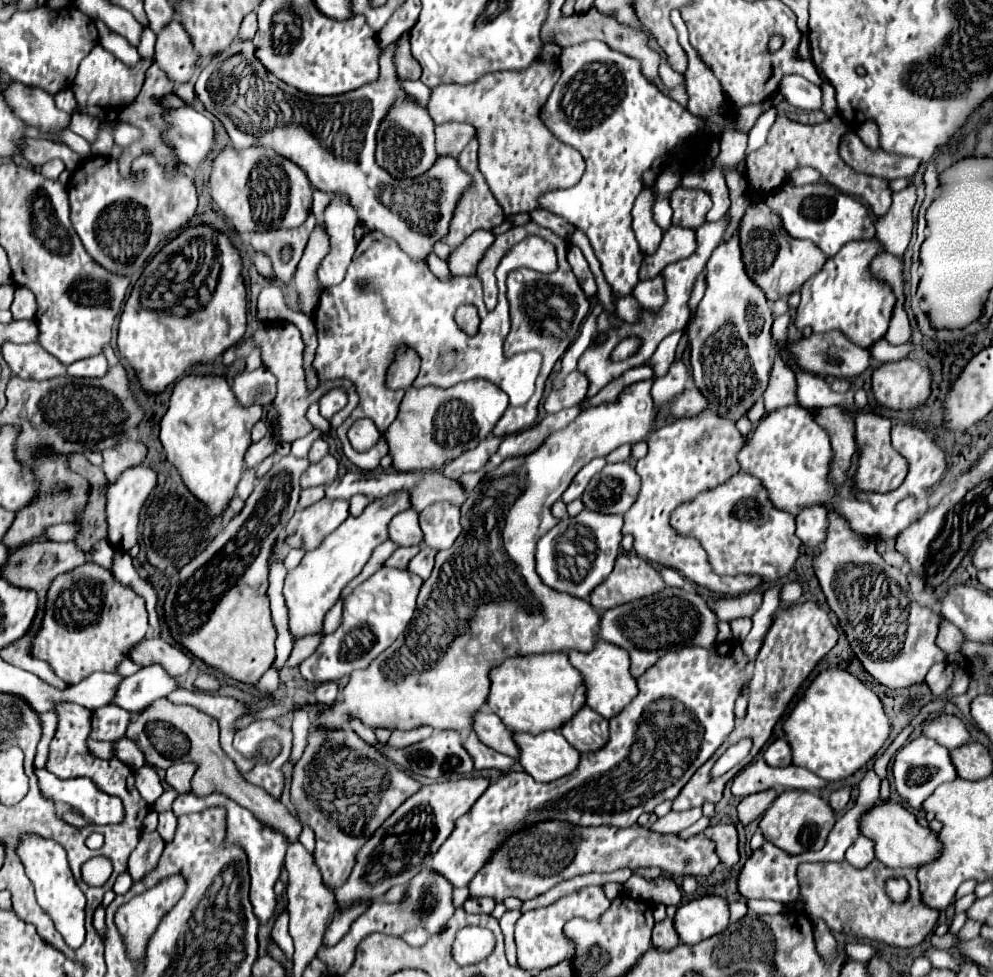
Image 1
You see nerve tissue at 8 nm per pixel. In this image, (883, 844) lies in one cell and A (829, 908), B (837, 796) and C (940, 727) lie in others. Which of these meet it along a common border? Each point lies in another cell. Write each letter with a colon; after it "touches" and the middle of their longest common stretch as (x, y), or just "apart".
A: touches (894, 868)
B: apart
C: apart

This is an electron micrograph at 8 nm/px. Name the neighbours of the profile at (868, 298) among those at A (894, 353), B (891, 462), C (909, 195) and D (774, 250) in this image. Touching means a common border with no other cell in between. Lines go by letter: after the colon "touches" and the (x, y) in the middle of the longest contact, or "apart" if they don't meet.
A: touches (876, 341)
B: apart
C: touches (880, 242)
D: touches (814, 275)

